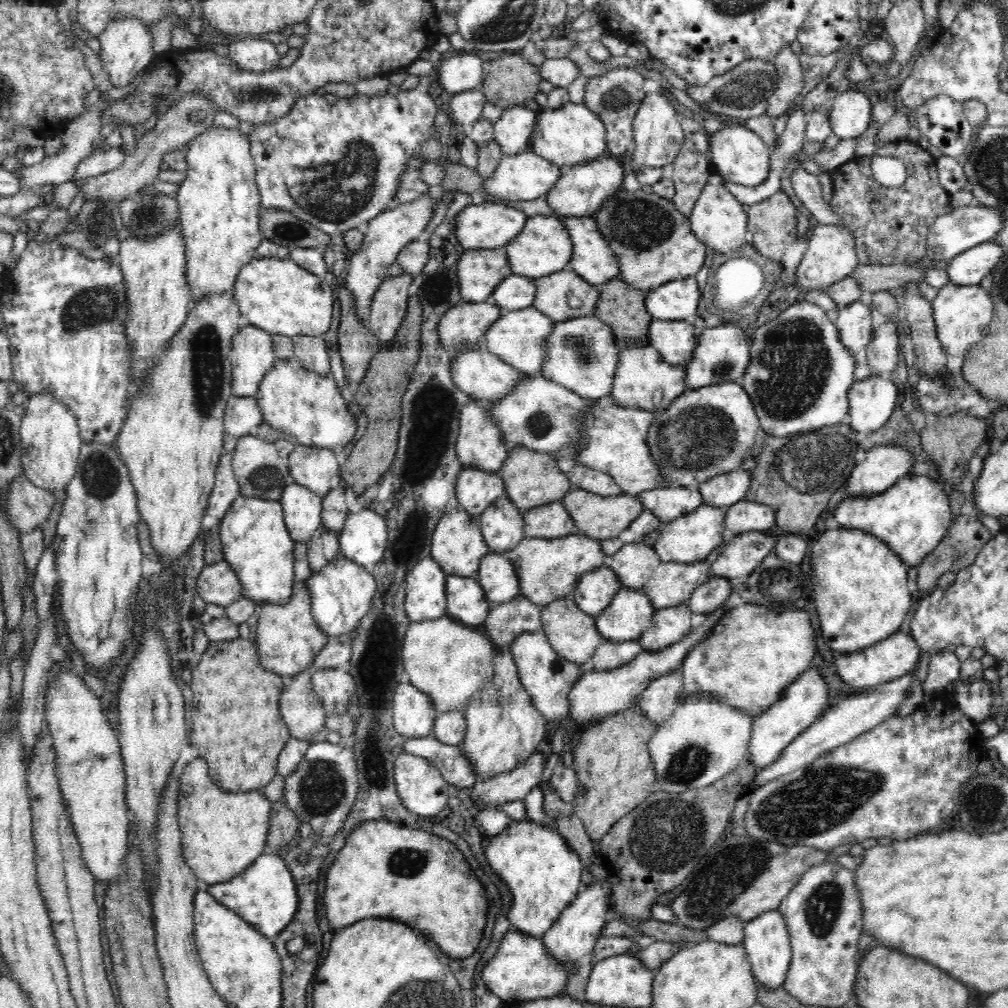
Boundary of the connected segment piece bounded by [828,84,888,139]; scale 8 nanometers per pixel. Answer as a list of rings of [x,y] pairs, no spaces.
[[[882,84],[875,93],[865,95],[862,90],[846,90],[829,104],[829,125],[840,139],[858,138],[872,120],[872,106],[888,98]]]

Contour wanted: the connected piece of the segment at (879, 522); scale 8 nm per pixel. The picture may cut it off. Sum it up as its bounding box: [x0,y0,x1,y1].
[833,474,953,567]

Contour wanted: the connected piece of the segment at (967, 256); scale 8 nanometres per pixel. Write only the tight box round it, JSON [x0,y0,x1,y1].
[947,240,1007,286]

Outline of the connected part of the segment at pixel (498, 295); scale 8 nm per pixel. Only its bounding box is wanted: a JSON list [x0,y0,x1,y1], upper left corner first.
[492,274,536,314]

